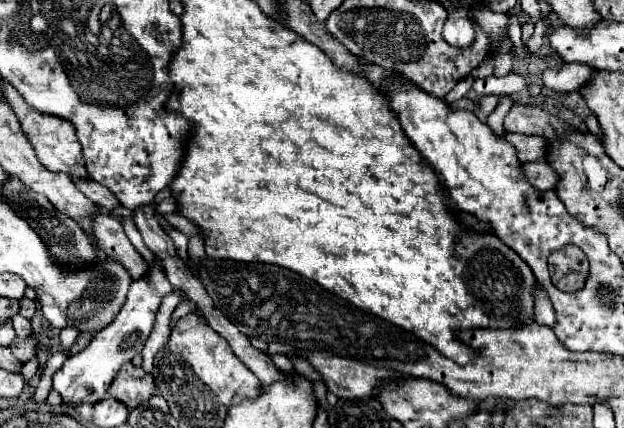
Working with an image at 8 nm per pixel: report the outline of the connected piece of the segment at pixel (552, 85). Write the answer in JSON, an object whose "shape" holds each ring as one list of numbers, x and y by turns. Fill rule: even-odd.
{"shape":[[562,63,560,67,548,67,542,71,540,79,542,85,554,91,578,91,584,83,588,83,594,77,594,69,580,65,580,63]]}

